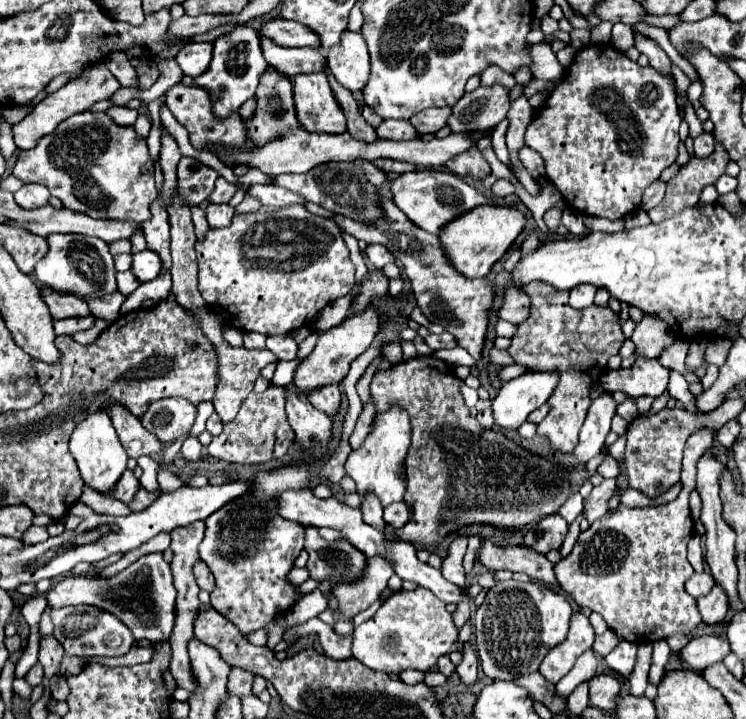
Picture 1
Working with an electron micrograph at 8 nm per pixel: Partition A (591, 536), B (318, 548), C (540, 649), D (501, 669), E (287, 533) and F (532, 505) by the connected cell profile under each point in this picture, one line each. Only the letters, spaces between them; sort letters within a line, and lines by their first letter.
A
B
C D
E
F

